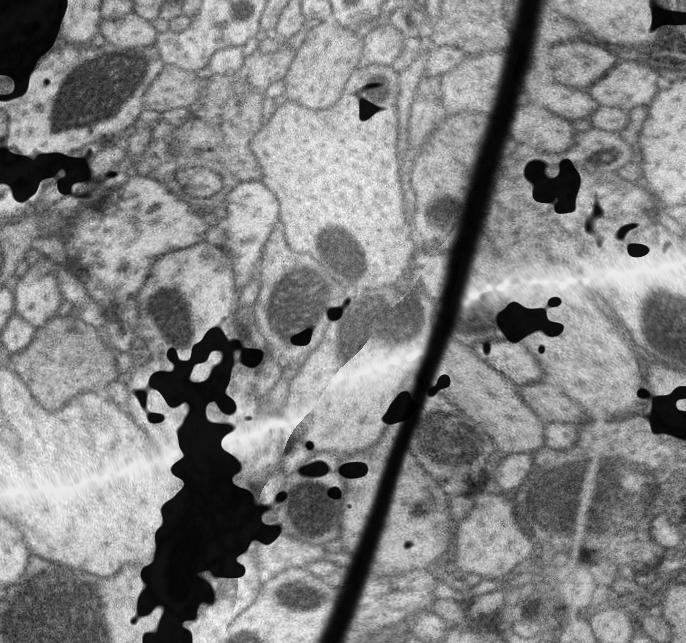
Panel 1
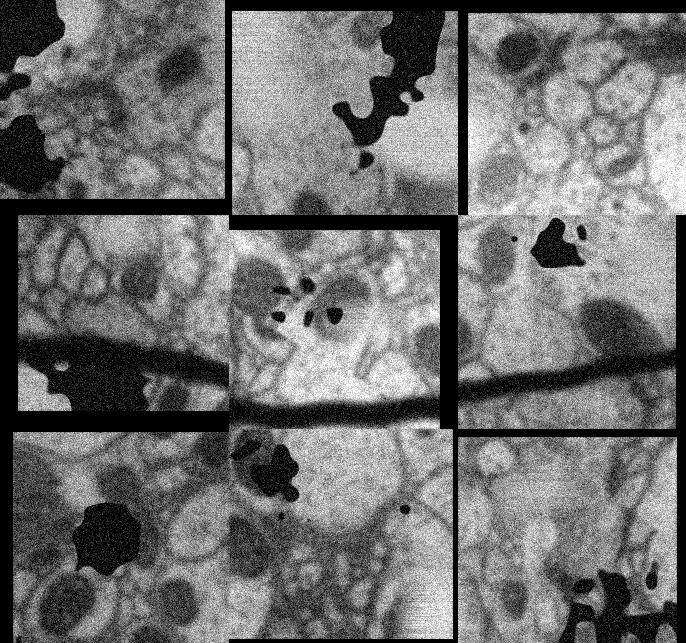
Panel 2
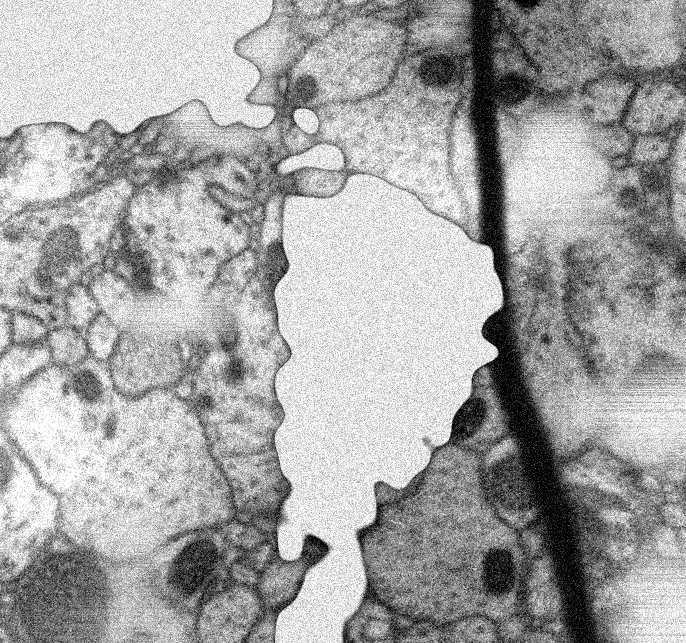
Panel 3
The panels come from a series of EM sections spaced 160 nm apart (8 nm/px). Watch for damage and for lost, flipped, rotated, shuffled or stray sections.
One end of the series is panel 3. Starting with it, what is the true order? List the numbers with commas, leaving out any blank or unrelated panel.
3, 1, 2

